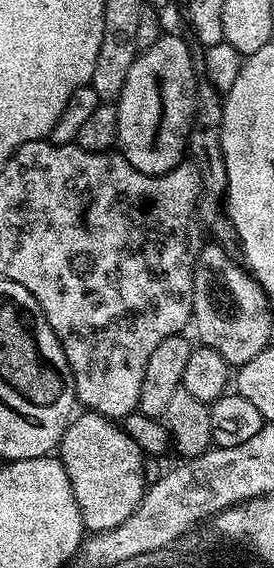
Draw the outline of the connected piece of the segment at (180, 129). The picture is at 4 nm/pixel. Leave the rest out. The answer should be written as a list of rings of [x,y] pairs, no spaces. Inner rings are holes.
[[[163,34],[158,37],[156,42],[152,42],[152,46],[141,49],[138,55],[134,57],[132,62],[132,70],[128,70],[128,78],[124,78],[124,90],[120,93],[116,101],[118,110],[118,143],[117,147],[120,149],[121,155],[125,156],[126,160],[136,170],[140,170],[145,176],[163,176],[166,172],[176,167],[176,165],[183,163],[184,157],[188,152],[188,145],[190,142],[190,128],[194,124],[194,108],[198,105],[198,86],[200,83],[200,76],[194,73],[194,56],[190,53],[190,48],[178,36],[169,36]]]

